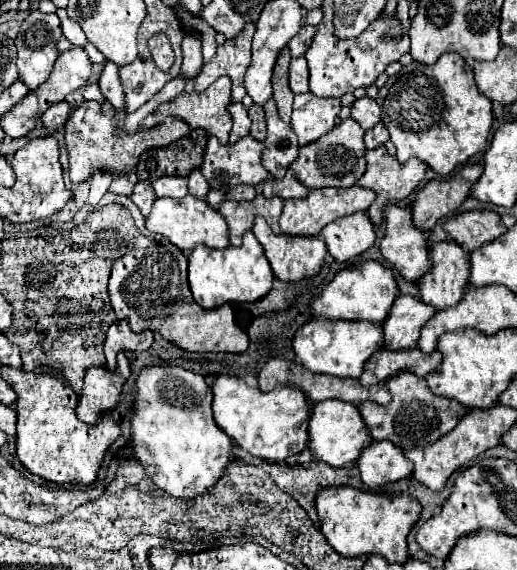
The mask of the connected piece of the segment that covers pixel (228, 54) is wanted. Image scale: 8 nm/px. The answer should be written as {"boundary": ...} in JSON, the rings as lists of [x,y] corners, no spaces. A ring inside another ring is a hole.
{"boundary":[[[245,25],[241,37],[233,41],[225,41],[225,45],[217,47],[215,57],[205,63],[195,77],[195,91],[205,91],[215,79],[227,75],[231,79],[231,101],[241,101],[247,93],[243,87],[243,75],[251,61],[251,39],[255,33],[255,25]]]}

